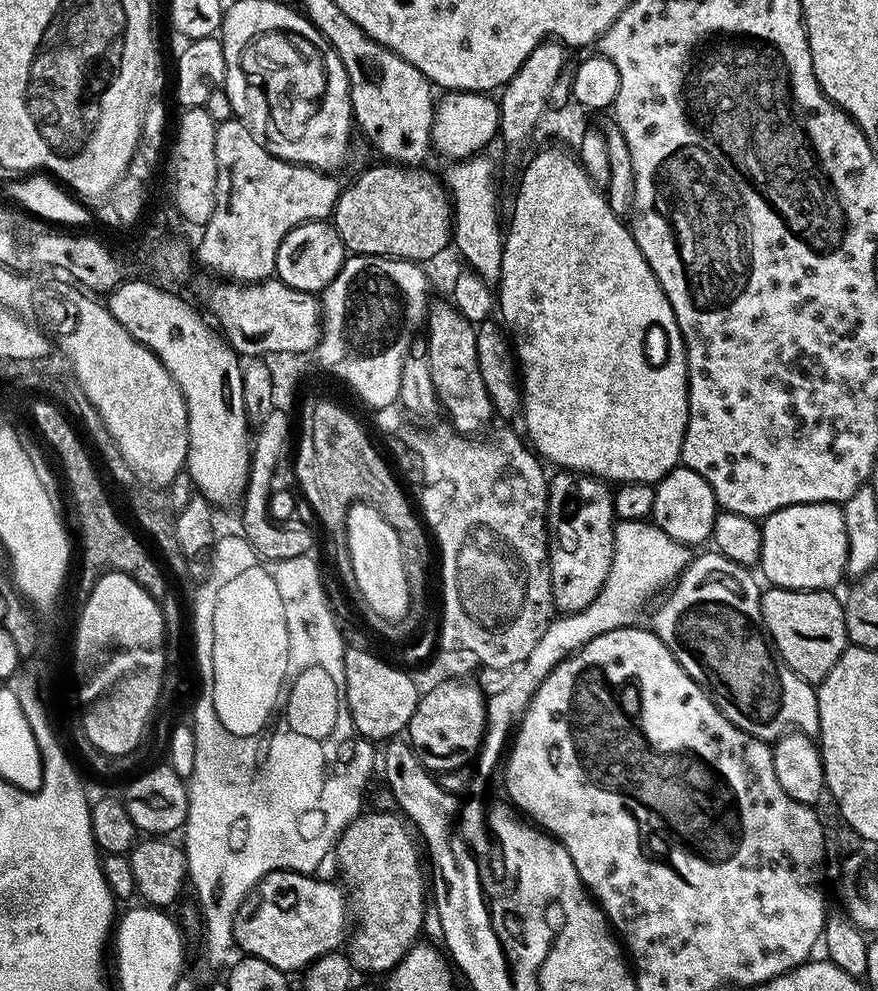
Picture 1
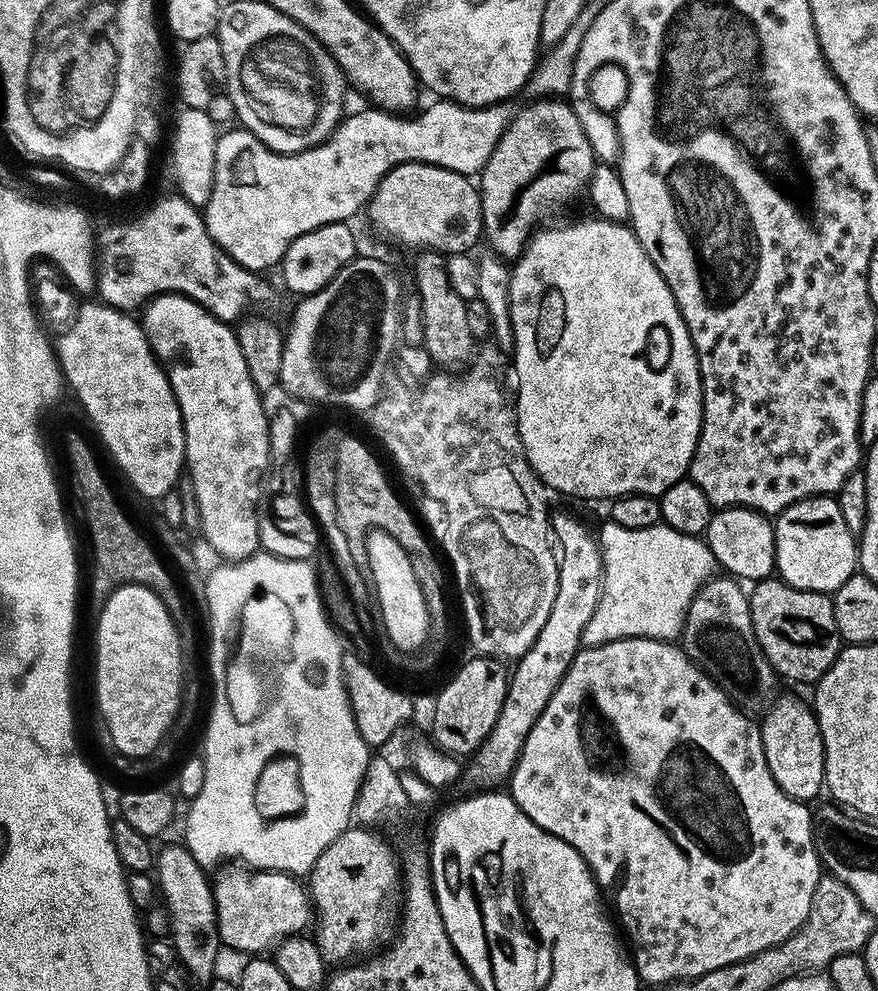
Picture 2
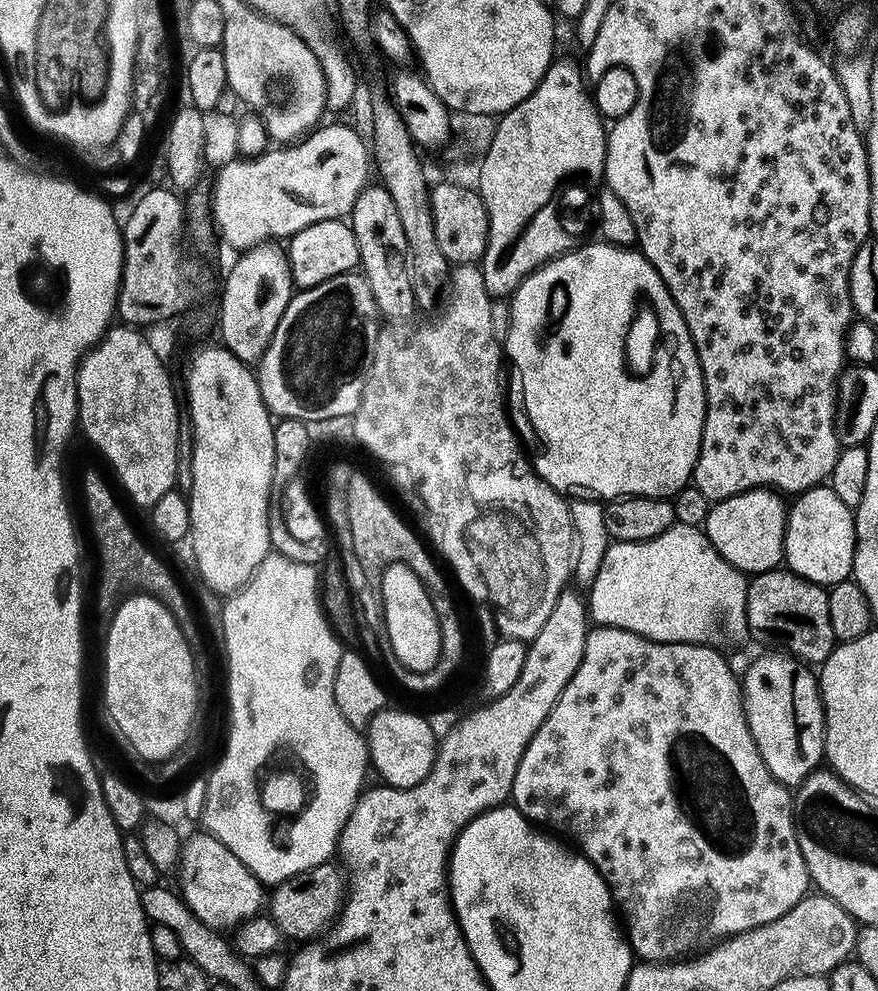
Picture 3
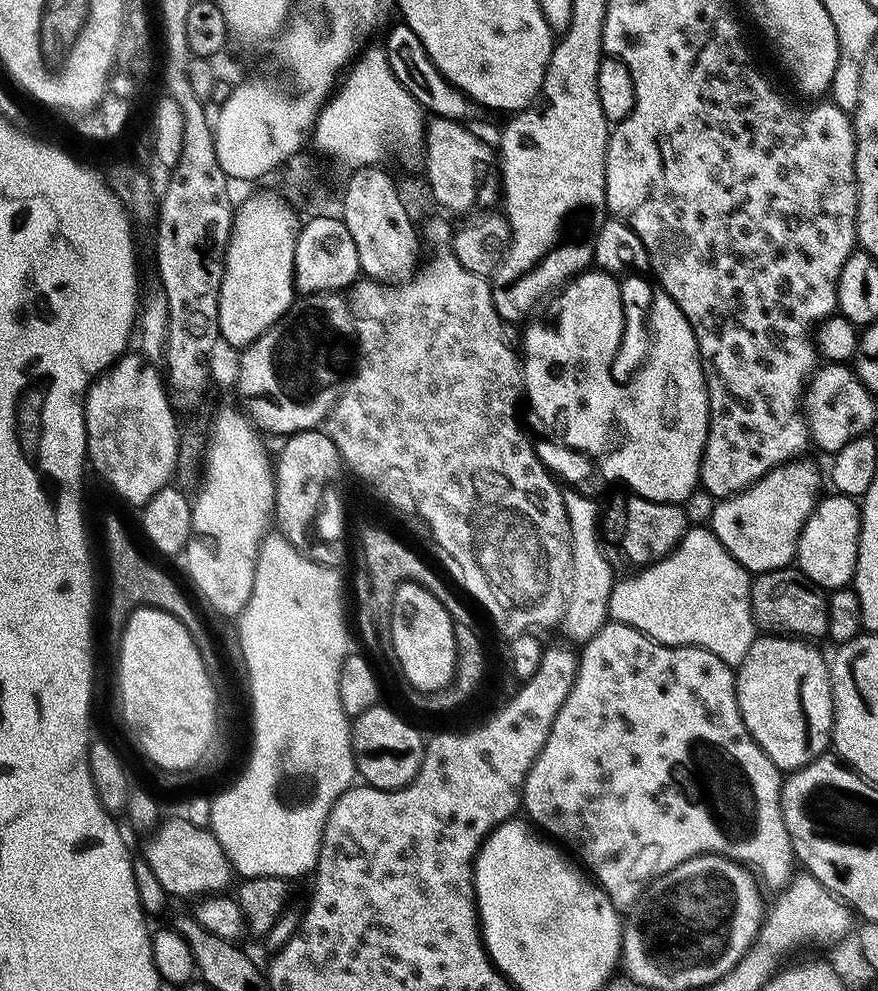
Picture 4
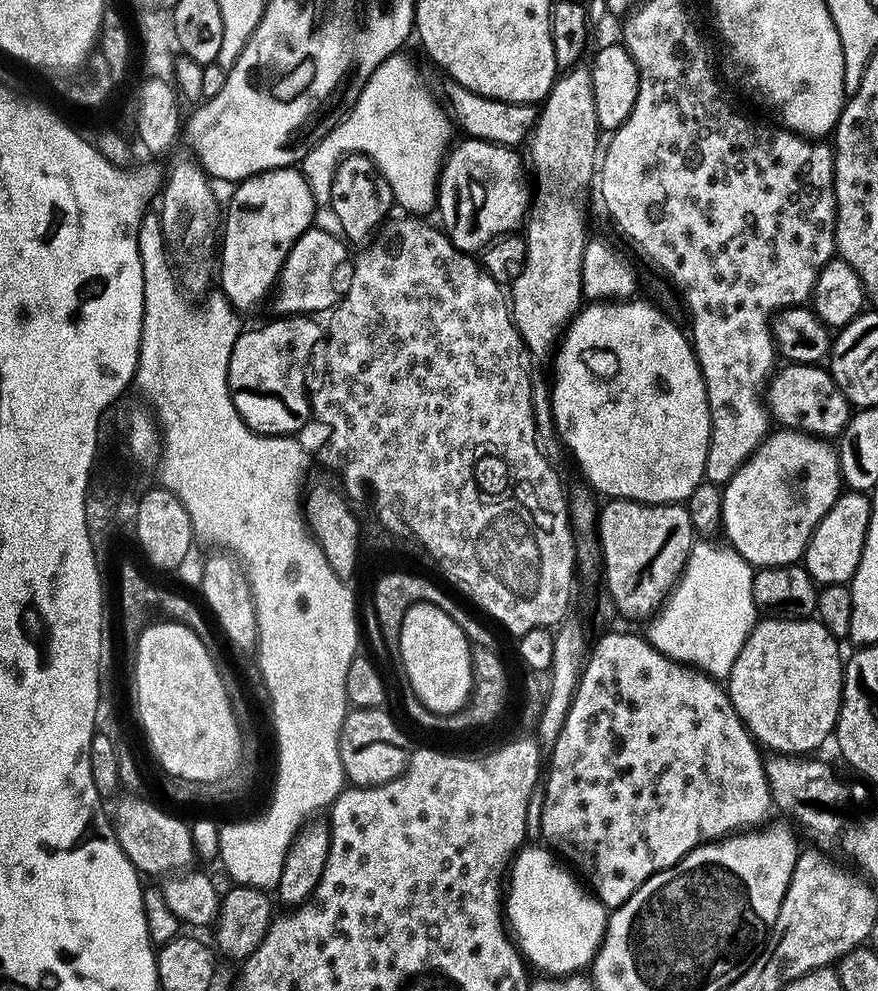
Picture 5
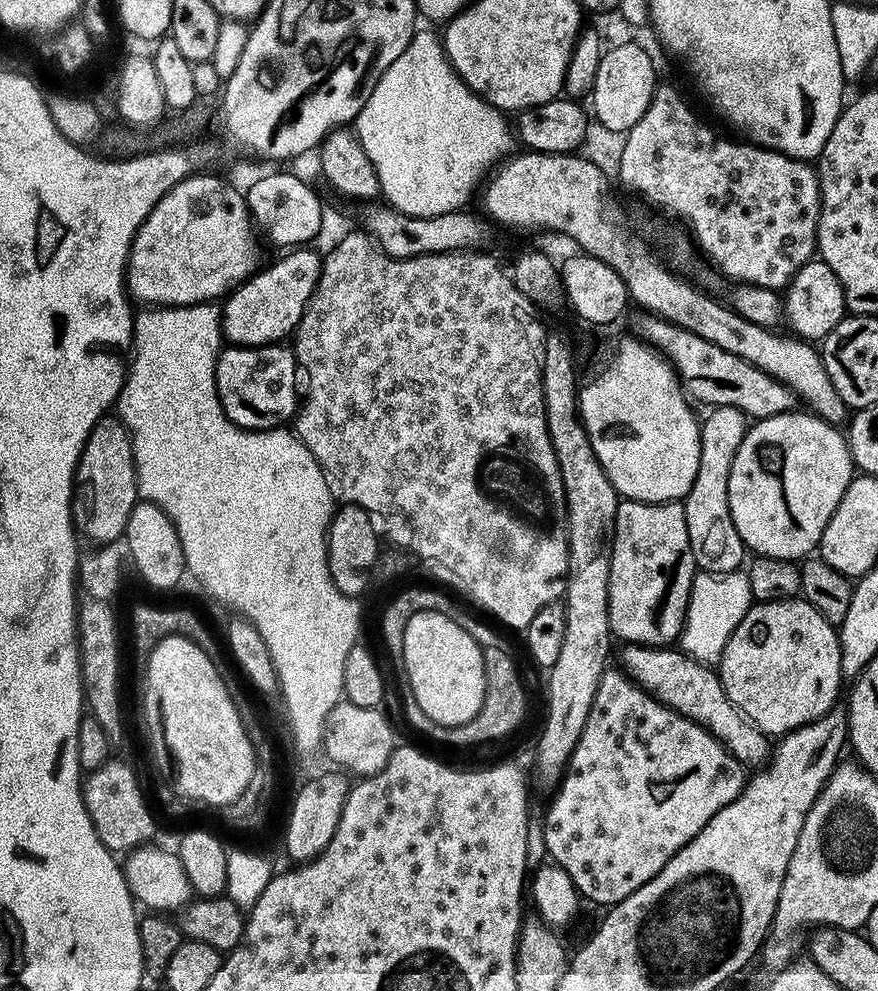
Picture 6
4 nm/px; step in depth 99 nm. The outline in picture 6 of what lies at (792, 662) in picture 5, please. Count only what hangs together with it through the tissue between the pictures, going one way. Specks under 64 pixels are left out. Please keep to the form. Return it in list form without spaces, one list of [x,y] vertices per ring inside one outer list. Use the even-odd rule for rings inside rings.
[[[803,598],[756,602],[730,634],[718,663],[720,681],[734,706],[761,732],[779,738],[822,718],[837,703],[840,674],[840,638],[837,629]]]

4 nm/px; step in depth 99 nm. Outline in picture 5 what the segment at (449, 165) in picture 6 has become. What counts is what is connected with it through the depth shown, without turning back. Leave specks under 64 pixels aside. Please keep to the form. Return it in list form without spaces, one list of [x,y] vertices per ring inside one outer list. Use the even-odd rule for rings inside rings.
[[[404,54],[387,56],[382,66],[370,74],[343,119],[333,124],[304,155],[302,173],[314,204],[327,205],[334,174],[344,157],[363,154],[371,158],[386,182],[390,182],[393,201],[399,207],[401,204],[405,213],[431,213],[436,206],[440,169],[454,140],[453,121],[445,105],[437,100]]]

